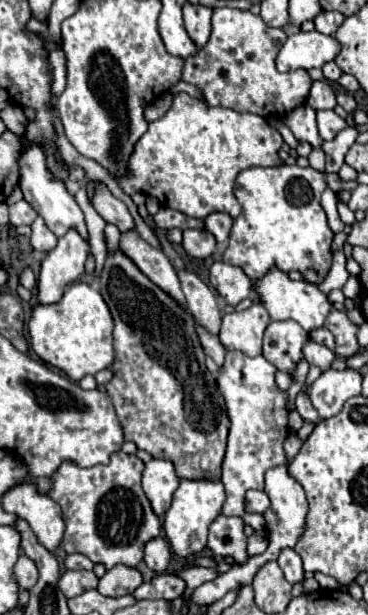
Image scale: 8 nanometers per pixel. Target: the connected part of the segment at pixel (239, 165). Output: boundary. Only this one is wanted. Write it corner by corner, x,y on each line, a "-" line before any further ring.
179,92
175,94
169,112
163,118
153,120
149,130
135,144
135,152
129,160
129,172
119,180
119,186
129,196
133,192
155,196
163,206
193,218
205,218
211,212
227,212
235,220
241,214
241,204
233,196
237,174
251,166
281,166
283,160
277,154
281,146
281,134
267,126
265,118
249,112
235,112
231,108
207,108
203,100

